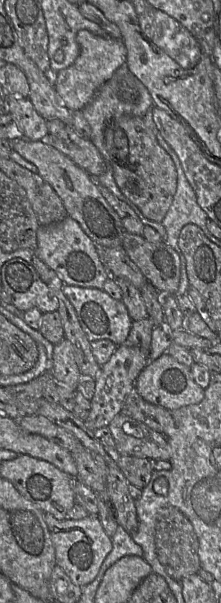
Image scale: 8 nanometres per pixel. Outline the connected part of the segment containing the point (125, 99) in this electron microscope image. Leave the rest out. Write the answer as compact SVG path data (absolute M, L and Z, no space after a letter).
M124 64L101 86L95 97L86 105L86 110L82 110L84 117L88 120L88 124L91 128L89 139L99 152L104 154L108 164L111 164L111 157L106 148L104 133L109 122L119 116L134 116L142 118L147 110L152 107L154 107L153 99L148 89Z

